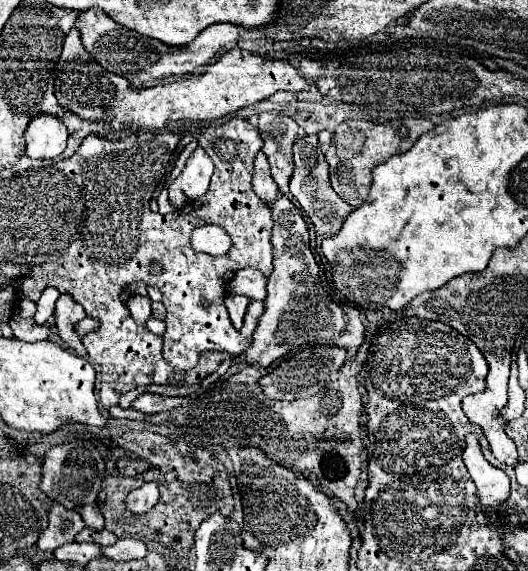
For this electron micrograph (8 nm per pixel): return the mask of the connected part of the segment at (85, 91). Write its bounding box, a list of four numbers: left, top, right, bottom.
[54,27,310,131]

